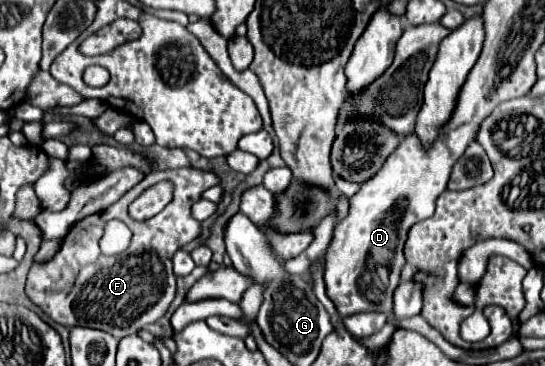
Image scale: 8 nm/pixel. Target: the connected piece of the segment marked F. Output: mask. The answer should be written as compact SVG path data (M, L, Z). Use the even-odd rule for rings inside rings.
M167 169L167 171L155 171L151 175L147 175L143 181L139 181L135 187L131 187L117 203L113 203L111 207L107 207L101 213L89 215L83 221L75 223L75 227L71 227L71 231L67 233L67 237L61 241L61 249L43 263L33 263L29 277L27 277L27 297L39 305L55 323L61 323L65 327L75 327L75 325L83 325L83 327L93 327L93 329L101 329L111 333L117 339L123 339L127 335L135 335L137 331L141 331L145 325L159 321L167 307L171 305L173 297L175 297L175 273L173 273L173 255L177 249L181 249L185 243L193 241L199 233L201 233L201 225L199 221L193 219L191 215L191 205L195 201L201 199L201 193L213 185L217 185L219 179L213 173L207 171L199 171L199 169ZM159 181L171 181L173 183L173 199L171 203L157 213L155 217L147 219L147 221L135 221L131 219L131 215L127 213L127 205L137 199L147 187L159 183ZM111 219L121 219L133 233L131 237L131 245L119 253L119 255L103 255L99 249L99 239L103 237L105 225Z

